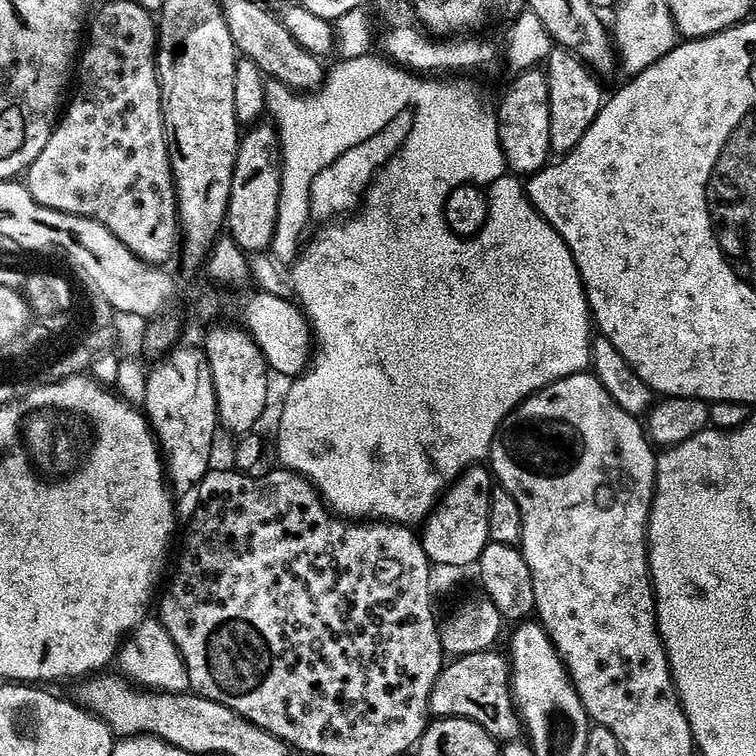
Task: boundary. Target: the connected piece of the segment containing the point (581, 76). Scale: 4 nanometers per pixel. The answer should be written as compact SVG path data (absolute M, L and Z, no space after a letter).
M556 46L546 61L550 92L550 142L552 151L563 158L575 150L578 142L586 138L586 130L594 126L598 114L606 103L601 77L587 64L583 64L570 50Z

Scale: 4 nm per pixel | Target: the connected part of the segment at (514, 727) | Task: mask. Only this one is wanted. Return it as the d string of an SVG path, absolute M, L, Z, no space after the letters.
M489 650L453 659L440 673L438 682L432 691L431 715L436 718L461 716L463 720L473 720L500 742L511 742L517 739L522 732L522 721L519 712L516 711L516 701L512 698L510 660L507 655L499 656L498 653L499 651Z

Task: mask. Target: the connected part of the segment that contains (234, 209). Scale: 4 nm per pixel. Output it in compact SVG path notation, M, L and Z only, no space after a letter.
M261 122L243 133L234 170L226 228L245 253L267 253L276 237L280 217L280 191L284 174L280 134L271 123Z

